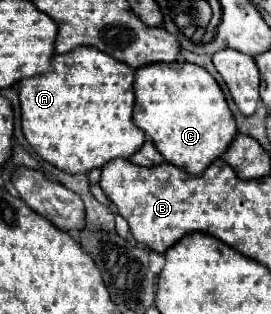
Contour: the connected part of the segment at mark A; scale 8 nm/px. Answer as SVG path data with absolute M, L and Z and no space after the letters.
M77 47L51 59L51 73L27 77L17 83L21 101L21 127L29 145L51 165L65 173L89 173L115 157L129 159L145 141L145 133L133 125L133 69L95 47Z

